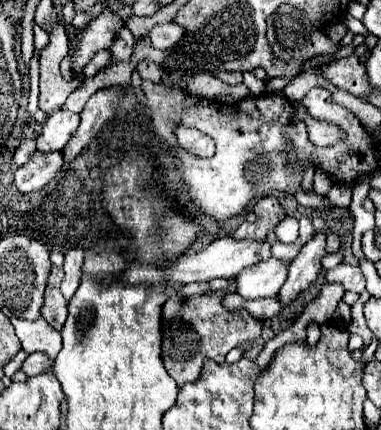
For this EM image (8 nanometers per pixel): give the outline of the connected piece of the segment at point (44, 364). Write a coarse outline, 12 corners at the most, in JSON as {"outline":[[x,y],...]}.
{"outline":[[32,353],[22,365],[28,377],[52,371],[46,353]]}

